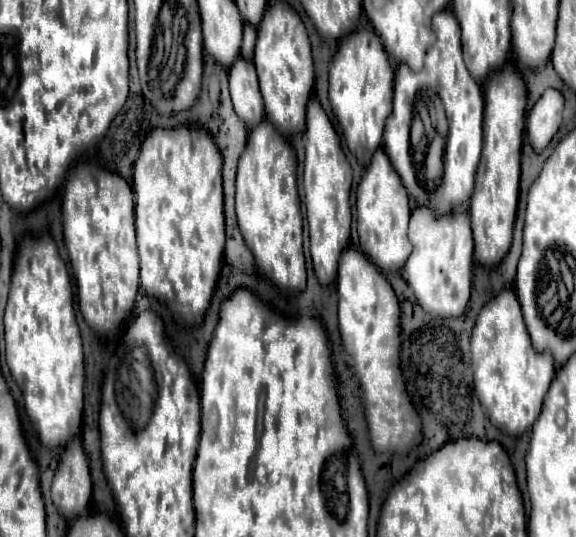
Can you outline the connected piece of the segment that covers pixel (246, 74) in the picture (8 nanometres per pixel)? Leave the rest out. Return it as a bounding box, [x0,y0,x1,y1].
[228,57,264,131]

